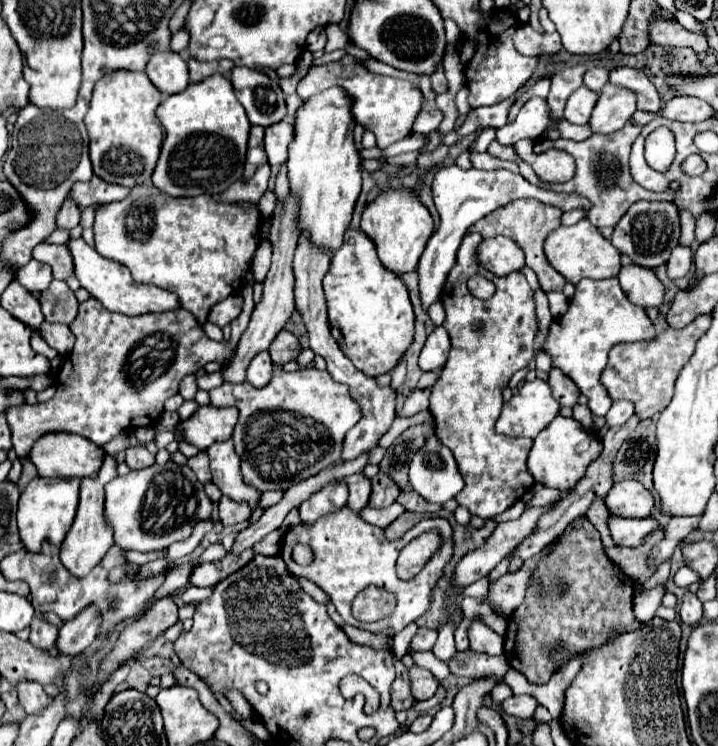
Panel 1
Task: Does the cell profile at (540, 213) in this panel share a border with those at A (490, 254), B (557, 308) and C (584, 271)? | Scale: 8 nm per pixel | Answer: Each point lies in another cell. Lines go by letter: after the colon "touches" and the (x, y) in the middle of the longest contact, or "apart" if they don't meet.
A: touches (512, 240)
B: touches (554, 291)
C: touches (546, 257)

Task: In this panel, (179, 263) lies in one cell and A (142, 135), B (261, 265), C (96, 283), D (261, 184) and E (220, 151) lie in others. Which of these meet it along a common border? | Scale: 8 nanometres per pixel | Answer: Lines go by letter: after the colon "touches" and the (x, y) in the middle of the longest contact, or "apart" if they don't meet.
A: touches (140, 184)
B: touches (254, 252)
C: touches (134, 279)
D: touches (233, 202)
E: touches (179, 196)

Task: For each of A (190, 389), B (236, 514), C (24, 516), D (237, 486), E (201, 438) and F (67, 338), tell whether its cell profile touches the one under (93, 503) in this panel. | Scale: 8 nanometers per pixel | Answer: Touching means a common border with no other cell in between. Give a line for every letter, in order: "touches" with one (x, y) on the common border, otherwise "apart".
A: apart
B: apart
C: touches (75, 513)
D: apart
E: apart
F: apart

